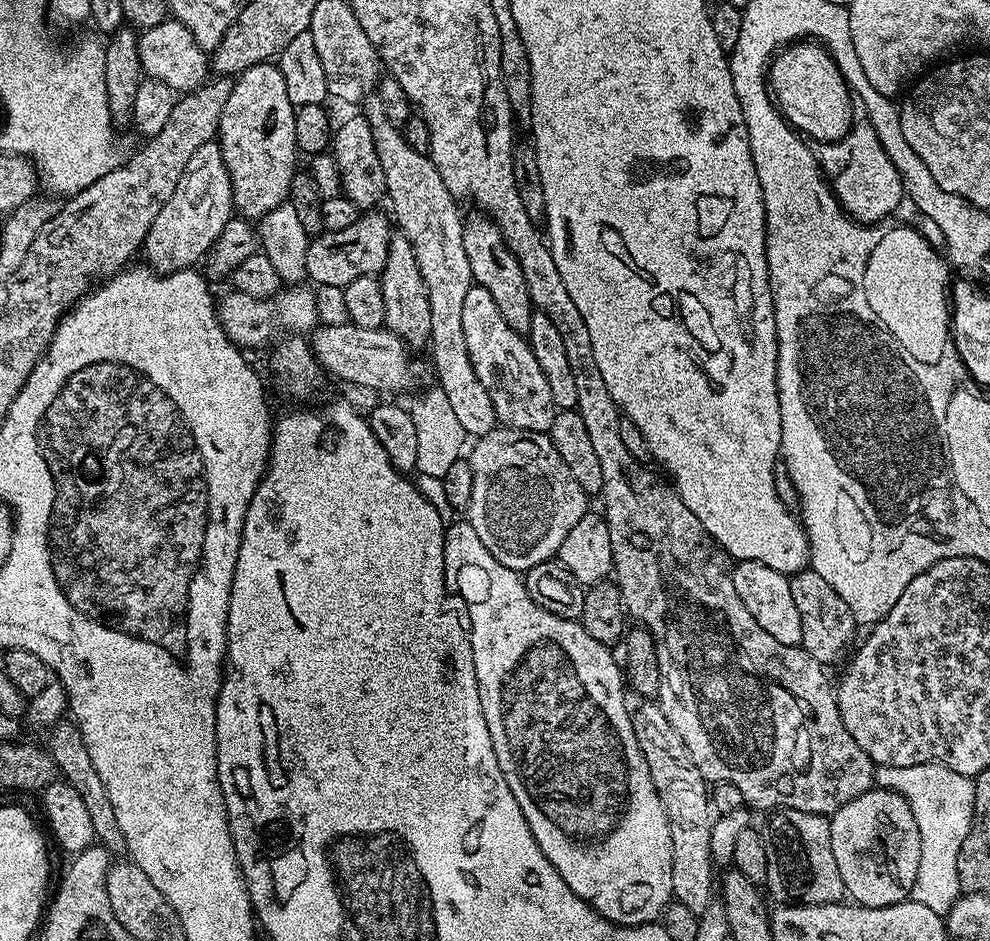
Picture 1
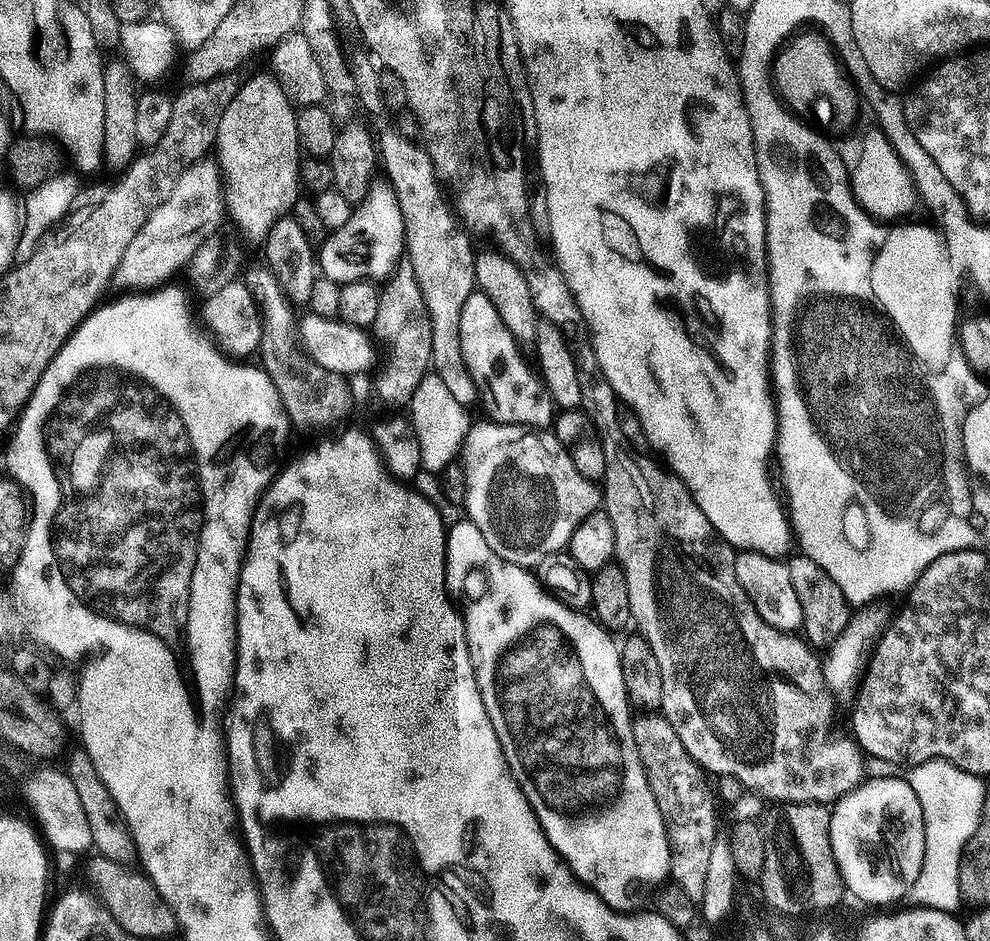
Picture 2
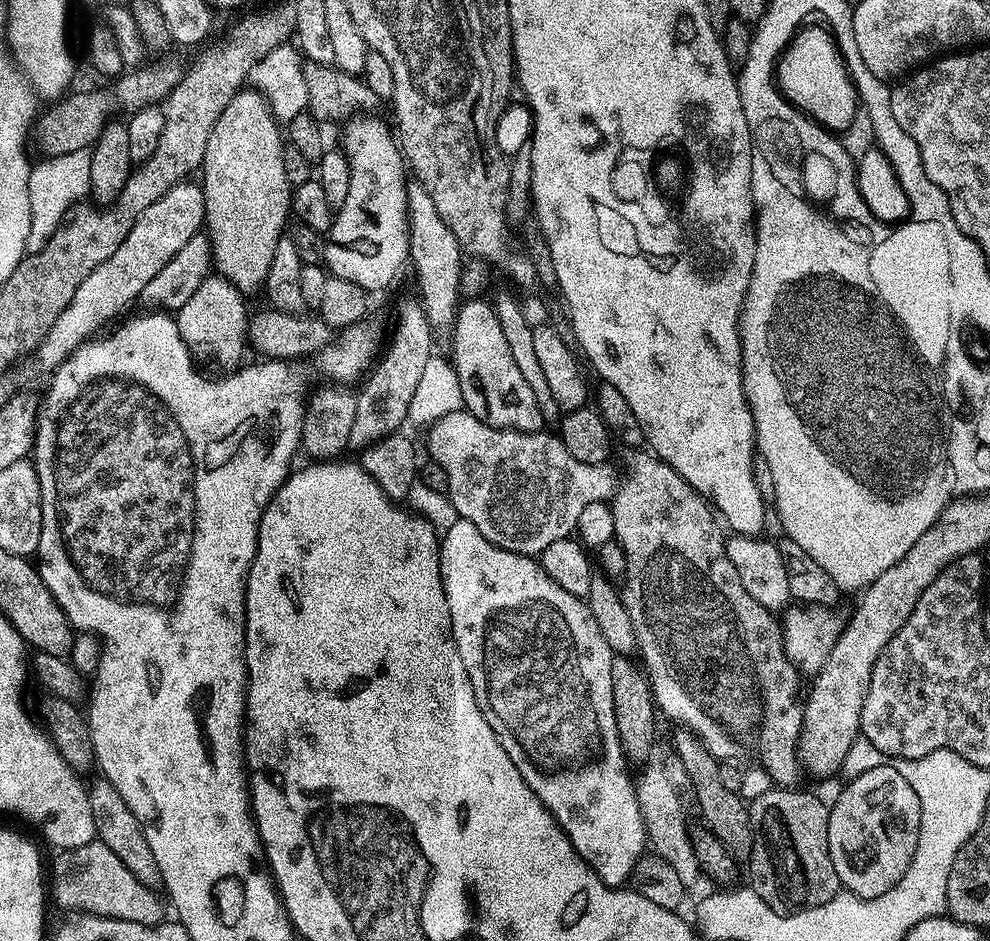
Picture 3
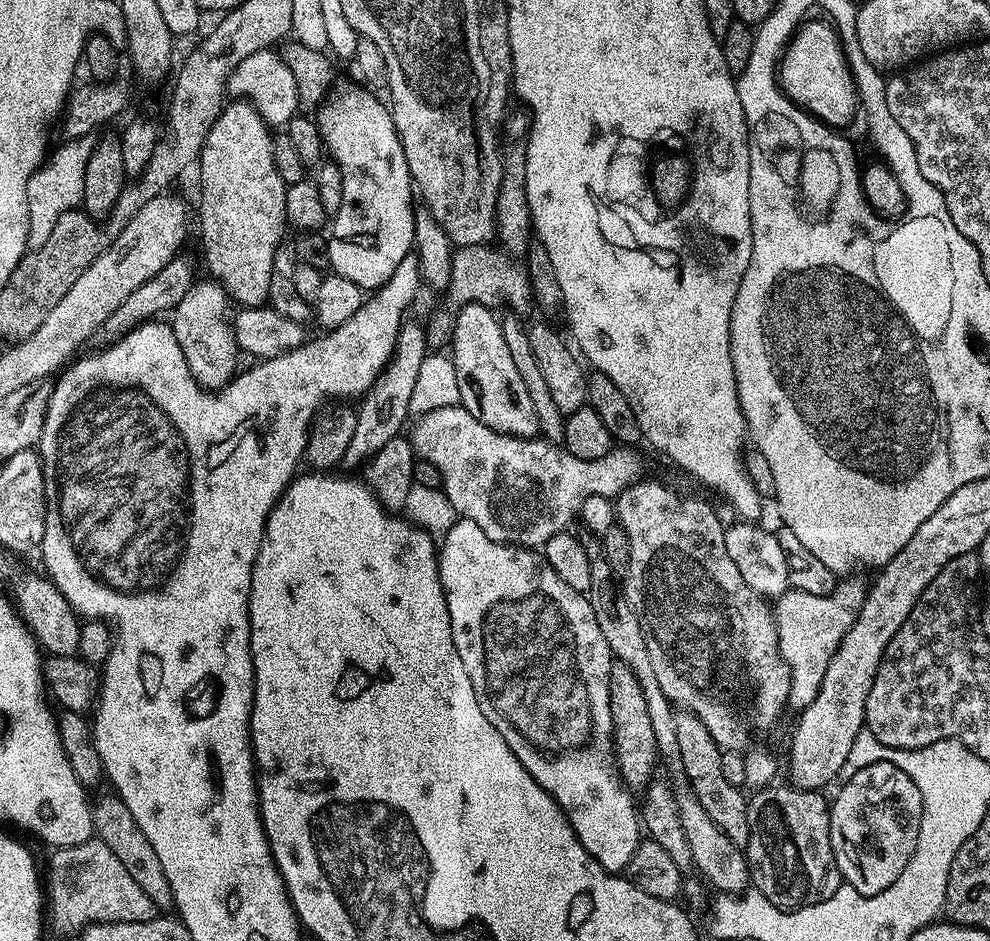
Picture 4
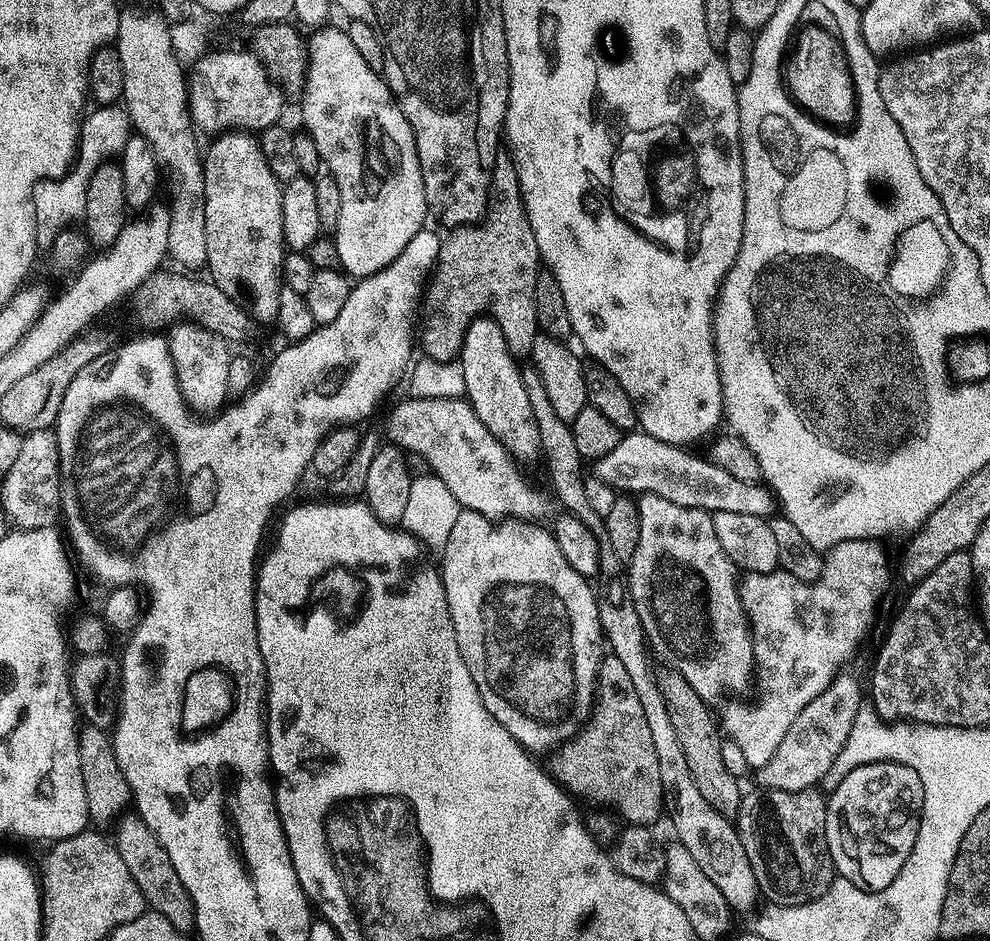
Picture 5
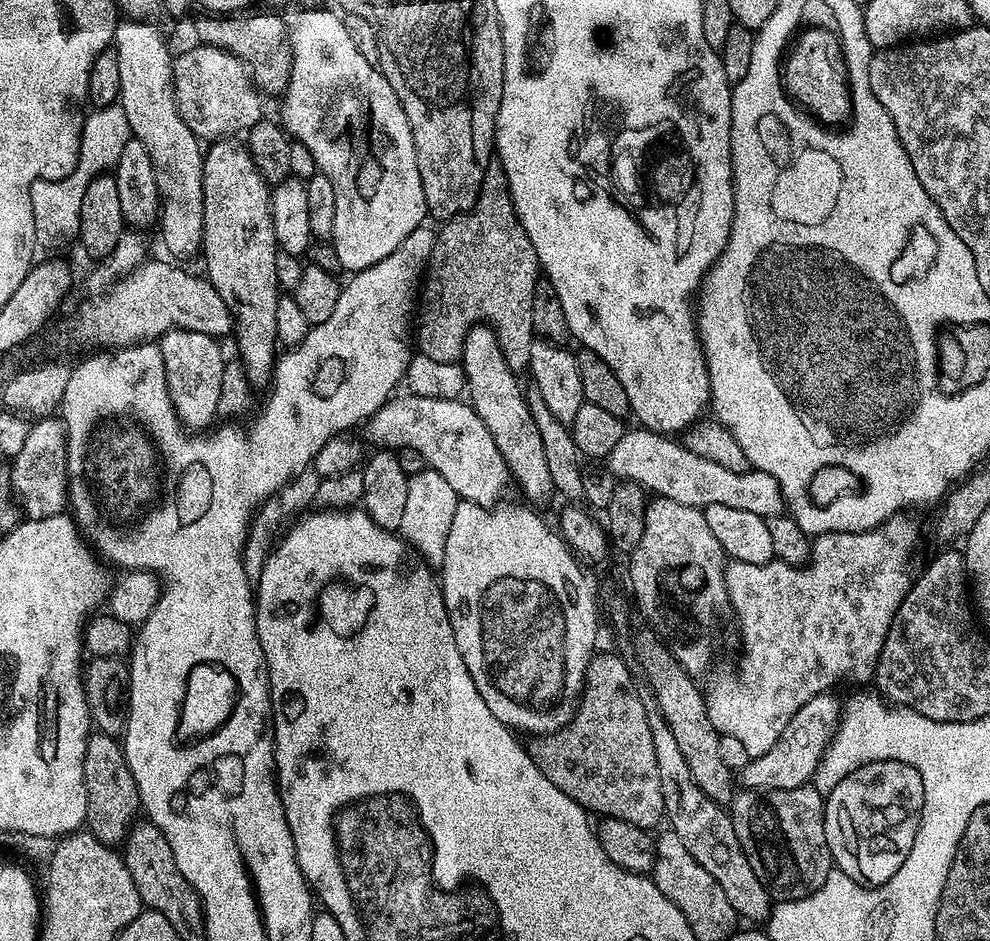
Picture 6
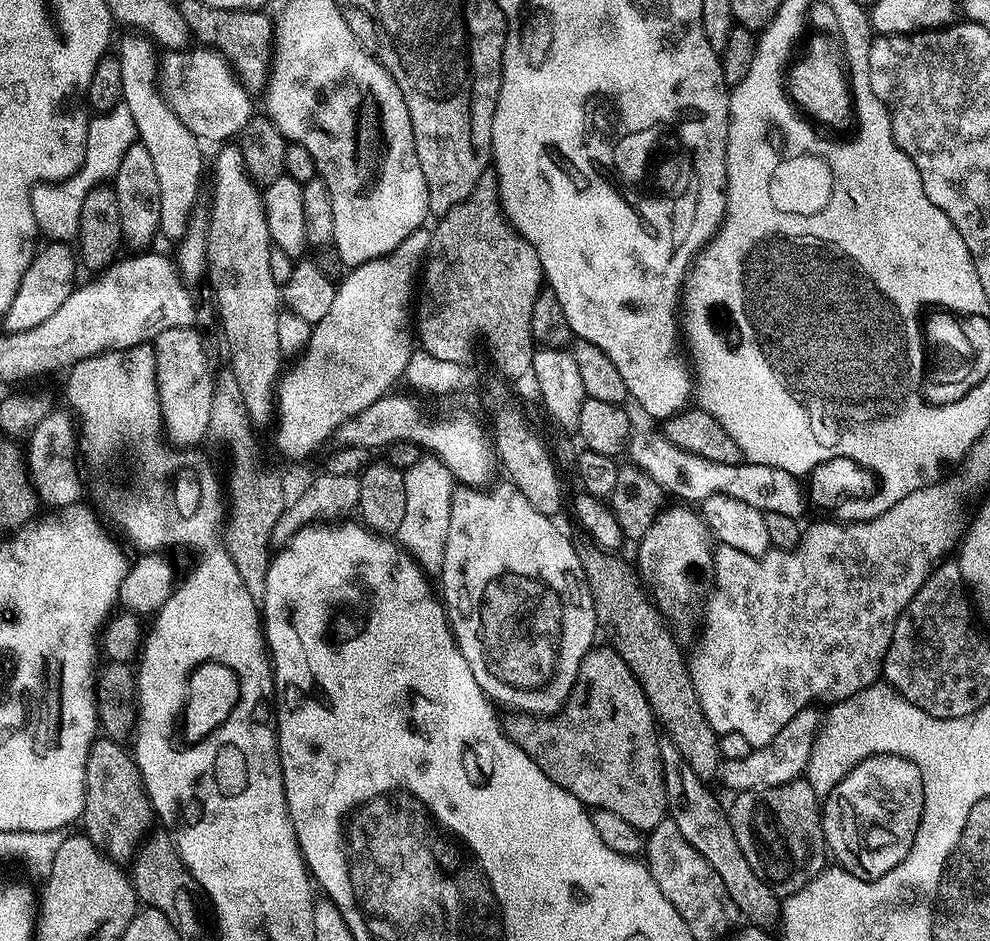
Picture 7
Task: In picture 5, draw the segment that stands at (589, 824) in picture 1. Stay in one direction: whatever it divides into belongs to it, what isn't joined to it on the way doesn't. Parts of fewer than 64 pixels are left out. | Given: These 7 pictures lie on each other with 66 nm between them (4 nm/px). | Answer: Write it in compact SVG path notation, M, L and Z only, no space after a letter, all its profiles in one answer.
M462 510L458 514L458 522L454 522L454 530L450 530L450 538L442 550L444 564L442 575L446 602L450 606L450 618L454 622L454 634L458 638L458 650L462 654L462 662L466 662L466 670L470 670L470 678L474 678L474 686L478 686L480 701L495 720L502 722L510 735L520 743L521 748L528 749L529 753L544 752L548 744L560 746L573 734L581 731L582 726L589 723L594 712L596 698L596 679L600 674L602 651L602 633L598 606L593 585L581 574L572 569L562 556L553 533L546 527L526 522L500 522L487 520L482 514Z

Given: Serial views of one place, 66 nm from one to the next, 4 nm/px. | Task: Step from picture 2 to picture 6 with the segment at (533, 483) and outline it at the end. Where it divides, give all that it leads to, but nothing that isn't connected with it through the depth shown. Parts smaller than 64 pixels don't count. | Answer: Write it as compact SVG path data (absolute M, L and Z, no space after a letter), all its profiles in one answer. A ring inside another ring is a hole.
M405 394L401 400L389 399L388 403L378 409L373 416L369 416L363 425L362 431L368 435L368 440L377 449L399 450L409 448L418 450L422 454L425 465L433 468L435 472L442 474L450 486L454 486L457 497L460 500L469 500L472 504L496 506L501 503L504 491L510 488L508 467L498 454L498 446L494 446L494 438L490 430L484 424L484 417L479 411L475 412L468 404L463 404L463 399L444 399L442 397L422 397L413 394ZM643 426L629 427L625 431L623 438L614 446L614 450L606 458L607 471L616 477L617 481L623 482L629 480L635 484L641 484L649 493L657 497L682 502L686 506L694 506L698 509L706 509L717 504L718 506L734 506L736 510L750 510L750 514L758 514L762 517L778 516L785 511L786 501L784 492L780 488L779 482L770 474L749 470L744 473L735 473L726 470L718 463L708 461L698 454L692 453L684 448L679 439L663 432L652 432L649 428Z

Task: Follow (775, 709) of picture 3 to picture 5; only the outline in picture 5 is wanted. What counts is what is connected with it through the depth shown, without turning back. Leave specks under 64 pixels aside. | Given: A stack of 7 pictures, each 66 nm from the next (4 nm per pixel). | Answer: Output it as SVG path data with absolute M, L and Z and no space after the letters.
M644 494L634 505L634 511L638 520L638 546L634 550L631 560L627 561L628 576L626 575L626 587L632 596L634 606L638 610L638 618L642 618L642 630L644 637L648 639L648 647L651 655L657 661L664 663L665 669L676 673L689 684L707 702L714 702L719 696L724 696L727 692L744 692L748 688L748 683L754 680L754 673L757 671L756 646L754 643L754 633L750 627L750 619L745 611L743 598L740 596L740 580L738 579L738 569L735 562L728 557L726 550L722 550L722 542L718 542L718 534L714 534L713 513L703 512L700 508L687 508L677 506L674 502L666 502L666 498Z

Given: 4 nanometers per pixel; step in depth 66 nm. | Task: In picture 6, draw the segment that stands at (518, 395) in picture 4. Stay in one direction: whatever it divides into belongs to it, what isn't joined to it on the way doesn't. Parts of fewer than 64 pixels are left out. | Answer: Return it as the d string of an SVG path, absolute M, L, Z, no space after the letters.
M477 326L468 331L464 343L462 367L466 377L467 391L476 396L508 396L505 400L496 400L488 409L483 409L484 424L494 438L494 446L498 446L498 454L508 467L508 475L520 487L525 501L533 505L544 504L556 492L550 474L550 466L546 464L546 450L542 447L542 434L538 434L538 426L528 409L527 399L520 400L516 395L520 392L517 373L506 362L496 337L496 331L487 326Z

